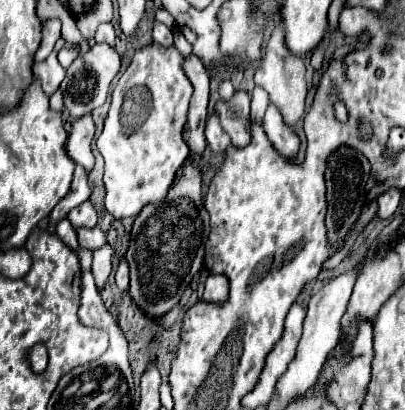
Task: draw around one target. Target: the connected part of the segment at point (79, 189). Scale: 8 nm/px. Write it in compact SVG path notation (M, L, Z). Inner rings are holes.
M76 165L72 187L70 187L68 195L64 199L60 199L58 205L56 205L56 209L50 213L50 229L54 231L56 223L62 221L74 207L78 207L80 203L84 203L90 197L90 193L92 193L92 189L88 185L88 173L80 165Z

